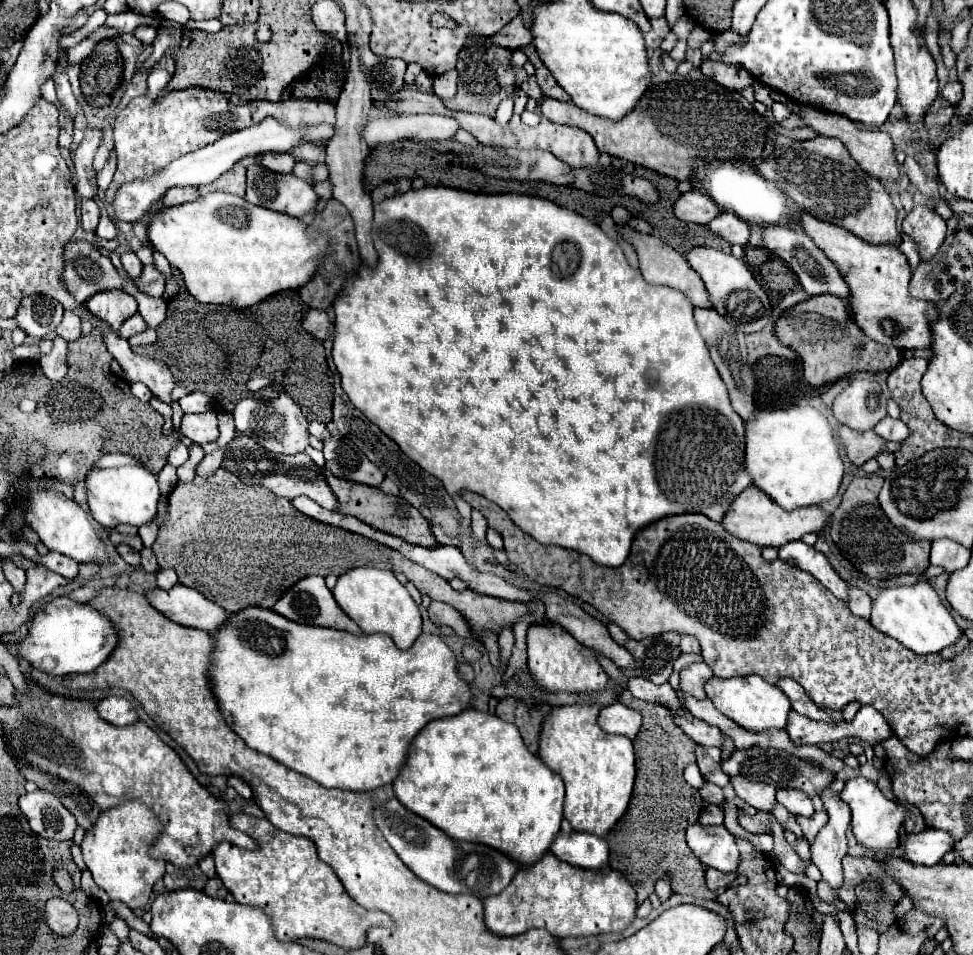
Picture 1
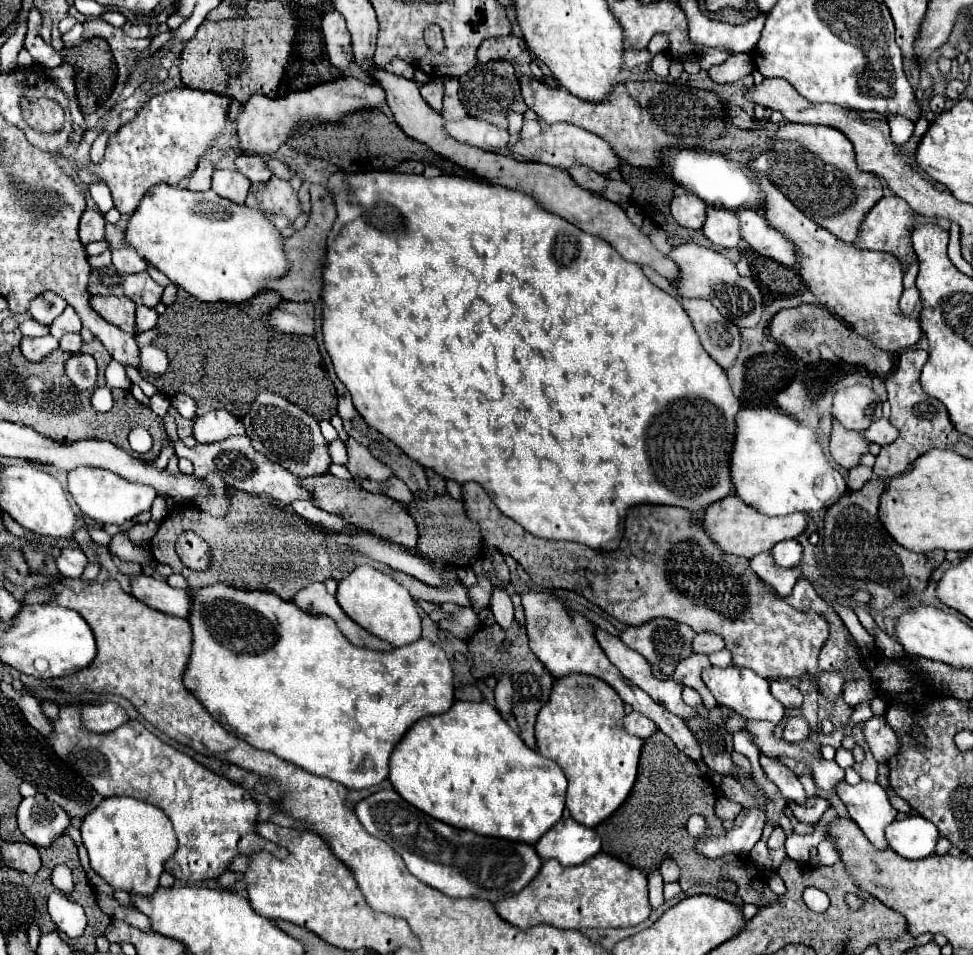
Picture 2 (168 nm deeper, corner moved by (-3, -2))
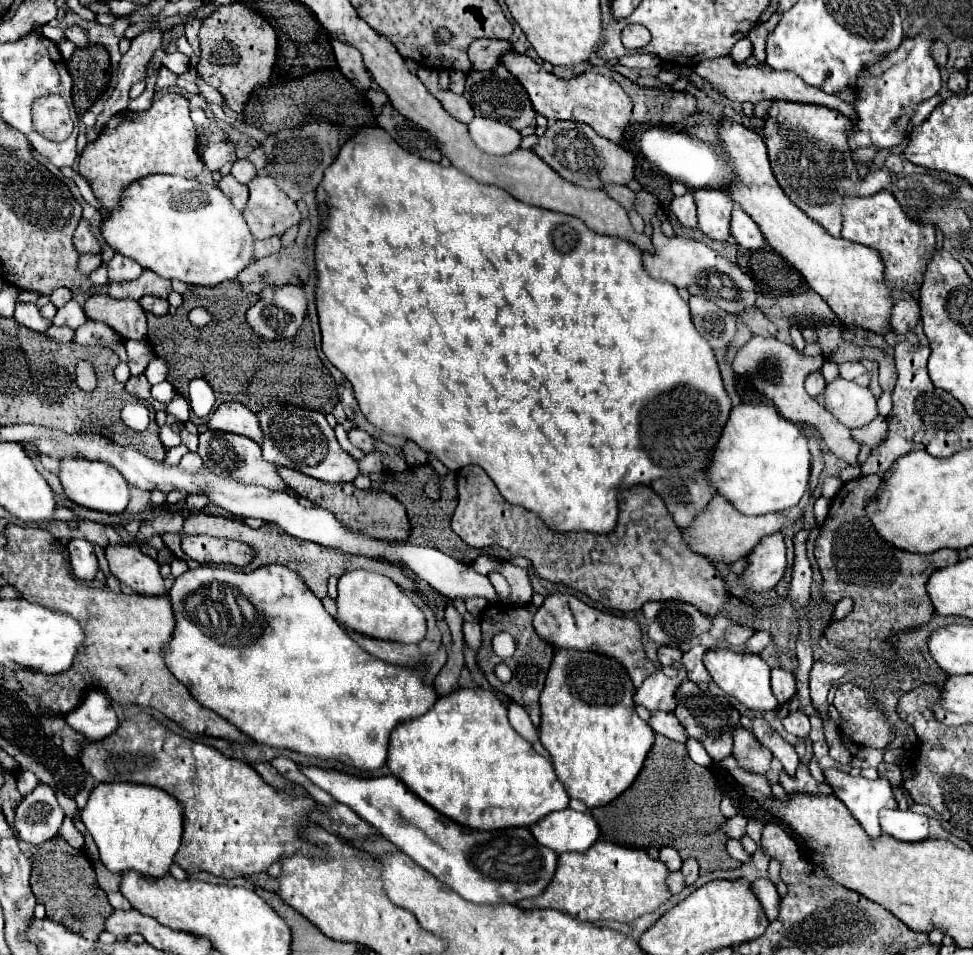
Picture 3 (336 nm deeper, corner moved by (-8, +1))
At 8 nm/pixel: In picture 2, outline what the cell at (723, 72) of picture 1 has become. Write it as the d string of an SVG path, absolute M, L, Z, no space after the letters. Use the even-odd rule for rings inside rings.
M733 53L725 63L713 65L707 73L715 83L739 81L753 73L753 57L751 53Z

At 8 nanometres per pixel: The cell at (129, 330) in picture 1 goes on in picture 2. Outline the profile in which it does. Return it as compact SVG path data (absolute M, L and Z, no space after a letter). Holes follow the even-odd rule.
M137 307L137 319L135 319L135 335L145 333L149 329L155 327L157 323L157 311L149 309L149 307Z

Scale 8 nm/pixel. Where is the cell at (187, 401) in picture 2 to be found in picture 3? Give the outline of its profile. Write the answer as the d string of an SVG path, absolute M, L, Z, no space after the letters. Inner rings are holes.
M176 394L174 400L166 406L166 414L174 416L180 422L188 422L188 412L190 412L190 406L188 406L188 402L180 394Z

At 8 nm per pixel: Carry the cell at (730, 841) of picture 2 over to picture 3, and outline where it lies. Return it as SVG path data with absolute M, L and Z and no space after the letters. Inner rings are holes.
M738 726L734 732L734 758L738 760L738 764L750 772L758 772L758 774L766 774L772 754L752 736L750 730L746 730L744 726Z

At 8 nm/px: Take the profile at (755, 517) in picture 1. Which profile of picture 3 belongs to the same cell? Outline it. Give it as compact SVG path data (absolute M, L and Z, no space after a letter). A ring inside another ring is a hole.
M714 496L708 502L708 508L692 520L688 528L682 528L684 542L692 548L692 552L700 556L708 556L712 564L732 564L740 558L744 558L752 548L760 542L760 538L778 532L784 526L786 518L782 514L764 514L764 516L746 516L740 514L732 504L728 504L722 496Z

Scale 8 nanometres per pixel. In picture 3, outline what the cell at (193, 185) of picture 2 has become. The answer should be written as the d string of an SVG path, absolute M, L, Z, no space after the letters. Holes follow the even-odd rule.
M228 140L210 142L210 144L206 146L206 150L204 150L202 160L204 160L206 168L214 172L214 170L220 170L226 162L232 160L232 152L236 152L236 150L234 150L234 144L228 142Z

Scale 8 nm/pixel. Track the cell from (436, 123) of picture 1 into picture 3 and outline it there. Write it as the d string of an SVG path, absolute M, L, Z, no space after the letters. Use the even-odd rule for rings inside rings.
M478 116L468 124L468 128L474 144L492 156L506 156L518 150L522 142L522 136L518 130L492 118Z

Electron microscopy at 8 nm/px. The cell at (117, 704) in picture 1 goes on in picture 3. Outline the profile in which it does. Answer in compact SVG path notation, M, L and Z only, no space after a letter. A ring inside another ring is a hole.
M90 688L84 694L84 700L64 716L64 720L88 740L102 740L118 728L116 712L104 692Z

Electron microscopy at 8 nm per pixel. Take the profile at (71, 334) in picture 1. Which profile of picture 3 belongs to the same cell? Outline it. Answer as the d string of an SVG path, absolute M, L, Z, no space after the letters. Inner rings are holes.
M70 300L68 304L64 304L64 306L56 312L56 316L54 316L52 322L54 322L56 326L70 326L70 328L76 330L76 328L82 326L86 320L88 320L88 318L86 318L82 306L80 306L76 300Z

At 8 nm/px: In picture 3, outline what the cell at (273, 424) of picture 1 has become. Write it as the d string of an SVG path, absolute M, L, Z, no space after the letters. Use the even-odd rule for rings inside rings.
M270 406L258 414L264 432L262 454L268 462L296 468L322 482L352 482L358 476L358 460L344 452L334 436L332 426L322 412L298 406Z

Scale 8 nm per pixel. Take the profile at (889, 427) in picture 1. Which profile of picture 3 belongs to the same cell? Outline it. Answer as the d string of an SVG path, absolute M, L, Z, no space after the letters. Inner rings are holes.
M876 416L876 420L866 424L864 428L852 430L852 438L862 446L870 446L870 448L876 448L886 436L888 436L888 424L884 416Z

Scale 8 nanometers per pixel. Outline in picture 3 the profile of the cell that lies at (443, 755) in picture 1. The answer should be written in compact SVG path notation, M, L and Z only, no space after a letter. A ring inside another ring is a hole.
M458 688L440 696L424 716L398 724L392 730L386 764L426 804L456 820L456 824L476 830L532 826L546 814L568 808L570 800L552 764L510 726L506 706L490 690L482 688Z

